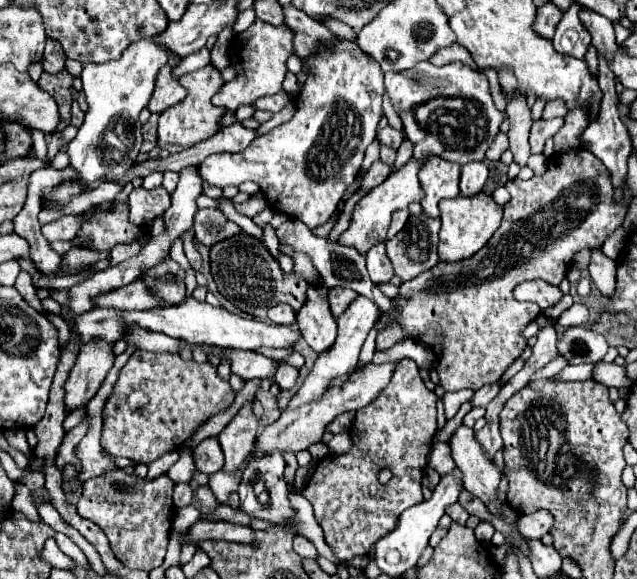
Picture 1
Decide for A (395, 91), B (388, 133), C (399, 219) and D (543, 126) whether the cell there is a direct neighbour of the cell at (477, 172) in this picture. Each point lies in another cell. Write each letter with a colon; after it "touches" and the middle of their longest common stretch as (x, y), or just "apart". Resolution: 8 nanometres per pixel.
A: touches (472, 161)
B: apart
C: apart
D: apart

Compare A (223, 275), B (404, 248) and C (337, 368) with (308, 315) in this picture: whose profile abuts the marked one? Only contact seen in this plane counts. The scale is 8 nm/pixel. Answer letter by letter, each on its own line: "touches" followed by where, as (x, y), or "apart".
A: touches (305, 301)
B: apart
C: touches (334, 340)

